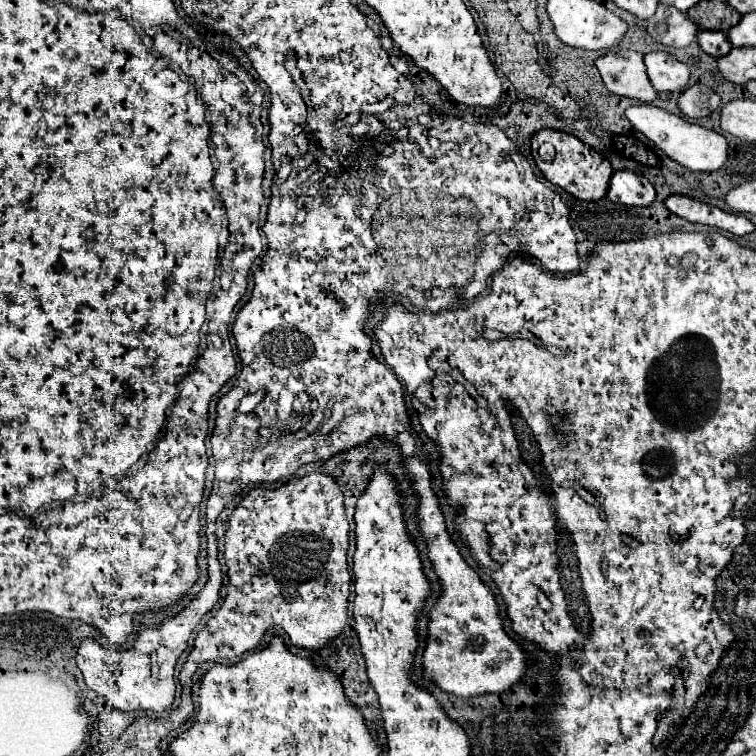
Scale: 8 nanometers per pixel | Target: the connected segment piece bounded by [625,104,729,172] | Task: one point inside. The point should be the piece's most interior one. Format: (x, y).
(697, 148)

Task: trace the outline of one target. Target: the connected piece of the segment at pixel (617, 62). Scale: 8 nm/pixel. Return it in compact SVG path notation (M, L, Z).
M633 50L607 52L595 60L595 66L599 68L609 92L641 102L653 102L657 98L657 90L653 88L643 64L643 54Z

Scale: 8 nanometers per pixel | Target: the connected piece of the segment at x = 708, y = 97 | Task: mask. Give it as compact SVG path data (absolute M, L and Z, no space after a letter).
M703 84L691 86L679 96L679 110L691 120L705 118L713 110L719 110L719 108L721 108L721 98L717 96L715 90Z

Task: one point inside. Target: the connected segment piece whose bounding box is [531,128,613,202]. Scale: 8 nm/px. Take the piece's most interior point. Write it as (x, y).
(577, 168)

